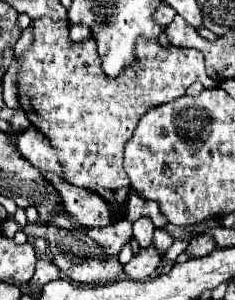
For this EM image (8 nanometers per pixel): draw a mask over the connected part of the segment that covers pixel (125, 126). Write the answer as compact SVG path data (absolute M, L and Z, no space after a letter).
M39 17L31 21L31 29L33 29L33 43L21 55L21 67L17 71L19 105L27 113L33 127L39 129L45 137L49 137L51 145L55 147L63 167L63 181L97 193L113 207L113 213L117 215L115 207L125 211L123 207L131 191L129 177L123 169L123 147L133 135L139 119L149 109L185 95L187 87L193 81L201 81L205 89L213 89L219 83L207 77L203 57L197 49L181 49L173 45L161 47L159 41L141 39L137 41L137 65L133 67L127 65L117 77L109 79L101 69L101 59L93 37L87 37L85 41L79 43L69 41L69 21L53 21L49 17Z

